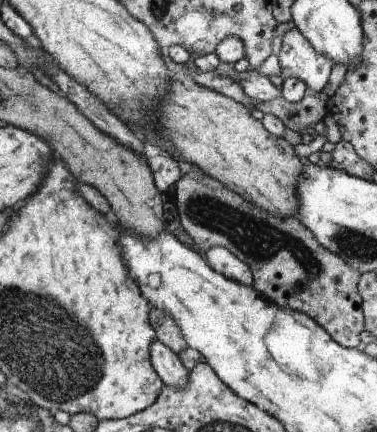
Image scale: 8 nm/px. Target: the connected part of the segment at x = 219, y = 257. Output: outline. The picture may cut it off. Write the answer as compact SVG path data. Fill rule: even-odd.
M219 246L212 247L206 251L207 260L211 269L214 269L219 275L226 279L232 279L241 285L253 286L253 276L248 265L240 260L233 252L227 248Z

